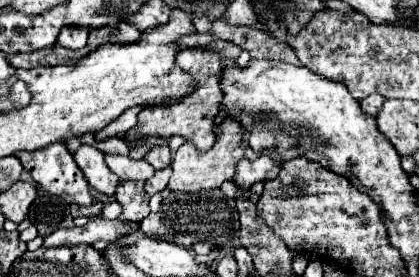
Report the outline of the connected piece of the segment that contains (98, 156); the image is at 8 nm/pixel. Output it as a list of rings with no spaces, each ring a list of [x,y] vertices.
[[[81,145],[74,154],[74,160],[86,181],[100,193],[112,197],[118,187],[118,177],[106,167],[104,153],[94,146]]]

